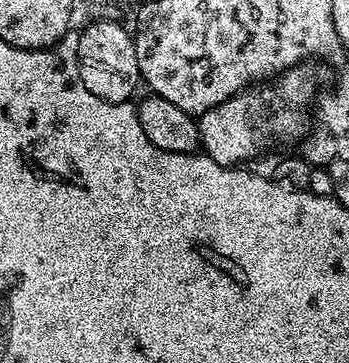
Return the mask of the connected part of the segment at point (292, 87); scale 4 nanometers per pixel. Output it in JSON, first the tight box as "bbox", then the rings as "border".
{"bbox":[198,65,317,167],"border":[[[298,65],[294,69],[287,69],[276,83],[252,87],[198,114],[199,144],[206,157],[213,159],[213,163],[239,167],[251,163],[247,161],[253,160],[255,153],[261,152],[281,131],[285,136],[296,139],[304,136],[309,128],[309,108],[317,97],[313,93],[315,77],[309,68]]]}

